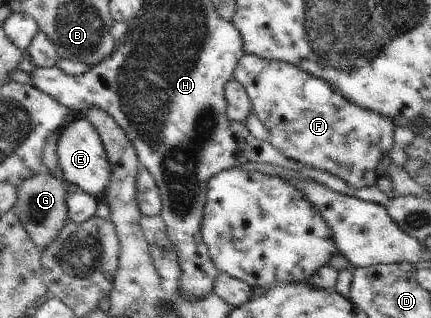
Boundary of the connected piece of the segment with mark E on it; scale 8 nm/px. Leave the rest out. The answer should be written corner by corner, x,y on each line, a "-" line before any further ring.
76,114
59,134
56,153
60,177
67,184
76,184
81,191
101,199
109,184
111,167
99,133
84,114

